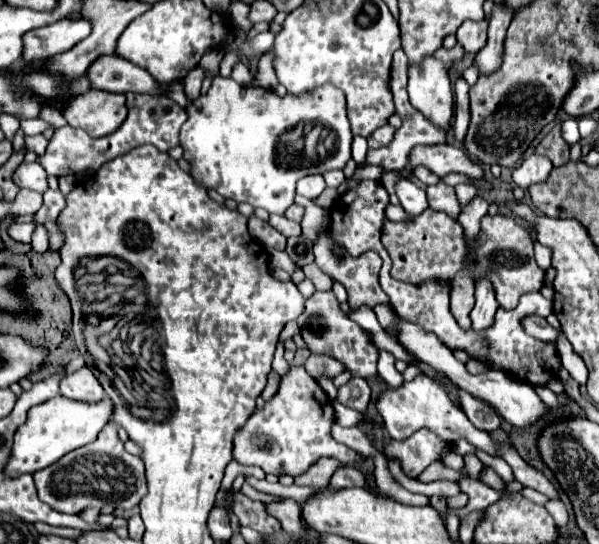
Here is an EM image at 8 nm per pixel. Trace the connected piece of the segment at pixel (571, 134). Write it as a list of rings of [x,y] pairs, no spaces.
[[[566,119],[566,121],[562,123],[562,135],[564,135],[564,139],[566,139],[570,145],[574,145],[574,143],[580,141],[580,133],[578,133],[578,123],[576,123],[576,119]]]

